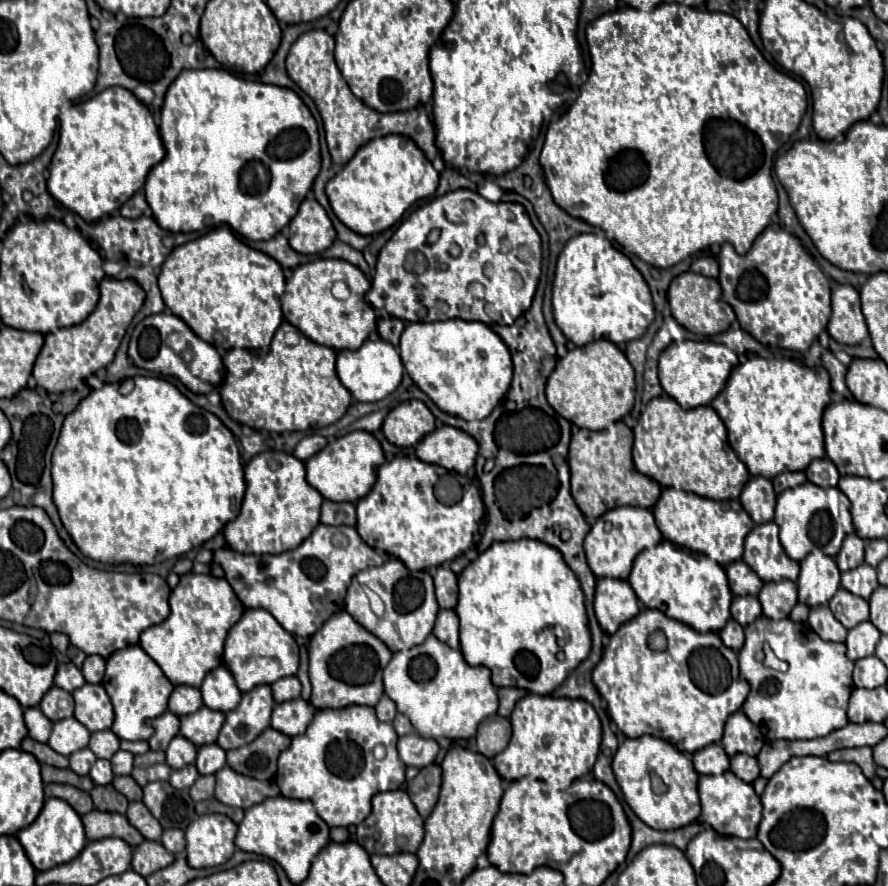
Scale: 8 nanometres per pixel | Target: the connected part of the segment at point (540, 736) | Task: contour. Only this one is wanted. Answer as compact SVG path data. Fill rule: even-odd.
M529 693L517 701L511 713L511 727L513 737L507 749L493 759L493 765L503 779L515 781L533 777L563 791L593 769L601 745L601 721L585 699Z

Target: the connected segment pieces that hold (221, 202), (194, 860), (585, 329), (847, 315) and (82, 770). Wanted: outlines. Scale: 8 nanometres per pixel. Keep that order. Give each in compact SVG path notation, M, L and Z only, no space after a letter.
M183 69L167 89L159 133L167 153L147 175L145 197L159 227L171 233L229 225L245 239L271 239L295 217L321 169L317 121L303 99L293 89L249 81L227 69Z
M199 815L185 831L187 861L191 867L215 867L225 863L235 851L237 823L227 815Z
M579 233L569 239L557 259L553 281L553 315L557 327L575 345L609 339L615 345L637 339L655 318L655 307L643 275L607 237Z
M835 285L827 331L835 341L845 345L857 345L869 337L867 321L861 311L859 291L853 285Z
M83 747L83 749L79 749L79 751L75 751L75 753L71 753L69 755L69 767L77 773L77 775L87 775L89 773L89 769L91 769L91 765L95 763L95 753L89 749L89 747Z

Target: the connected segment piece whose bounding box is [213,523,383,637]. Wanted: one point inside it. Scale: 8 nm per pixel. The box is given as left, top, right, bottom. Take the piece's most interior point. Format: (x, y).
(302, 588)

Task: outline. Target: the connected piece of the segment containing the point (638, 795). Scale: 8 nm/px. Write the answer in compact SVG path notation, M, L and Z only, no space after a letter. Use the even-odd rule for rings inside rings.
M641 735L637 739L625 739L613 757L613 773L627 805L643 823L653 829L679 829L693 823L701 813L701 803L697 795L699 773L695 771L695 767L691 767L691 757L659 737ZM651 771L663 777L665 785L669 787L665 795L655 795L651 791Z

